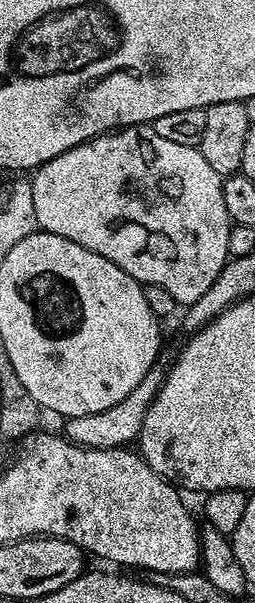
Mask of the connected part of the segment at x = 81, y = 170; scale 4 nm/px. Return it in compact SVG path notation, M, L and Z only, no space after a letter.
M139 124L136 126L123 126L116 130L111 130L109 134L99 134L96 138L89 138L84 144L76 148L68 148L68 152L60 152L52 160L48 160L43 166L39 166L33 171L29 179L32 186L33 207L36 208L37 229L47 234L64 236L64 240L72 240L72 244L80 244L80 248L88 248L88 252L96 252L104 256L104 260L112 260L116 268L124 268L128 276L132 276L143 286L155 286L164 288L168 296L172 296L175 303L189 304L200 300L204 292L220 276L224 264L230 258L228 252L228 236L232 225L228 216L228 208L224 208L224 188L222 187L223 175L215 172L208 165L208 160L204 160L201 149L188 144L175 144L162 138L154 131L153 125Z

